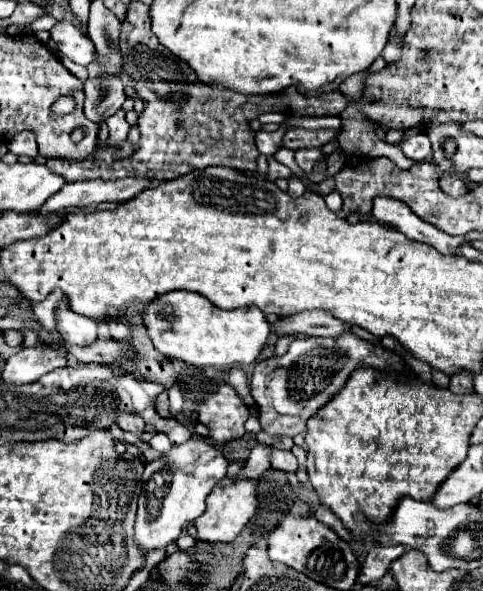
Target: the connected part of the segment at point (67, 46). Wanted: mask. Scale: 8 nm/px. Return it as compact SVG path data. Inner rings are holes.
M59 21L53 27L51 37L55 39L59 53L67 55L75 63L87 67L95 59L95 45L93 45L93 41L75 23Z

